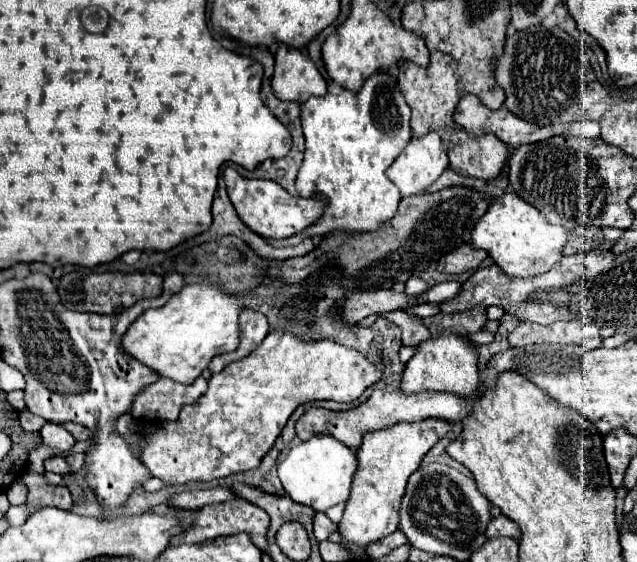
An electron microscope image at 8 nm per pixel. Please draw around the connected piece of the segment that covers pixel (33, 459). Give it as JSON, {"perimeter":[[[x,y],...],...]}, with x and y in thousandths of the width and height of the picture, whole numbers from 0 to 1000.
{"perimeter":[[[64,785],[63,792],[47,806],[44,813],[44,831],[52,838],[66,843],[69,842],[69,820],[85,811],[82,801],[75,799]]]}

